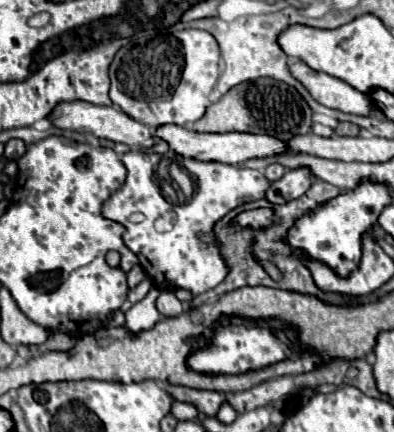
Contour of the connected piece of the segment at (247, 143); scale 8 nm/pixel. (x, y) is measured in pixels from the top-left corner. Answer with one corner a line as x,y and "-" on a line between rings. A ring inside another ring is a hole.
163,124
163,128
153,130
159,140
165,140
169,148
185,158
195,158
195,160
215,160
215,162
225,162
225,164
241,164
249,158
263,158
263,156
273,156
279,152
285,152
287,146
271,136
257,136
257,134
239,134
239,132
227,132
227,134
199,134
193,130
187,130
183,126
175,124

